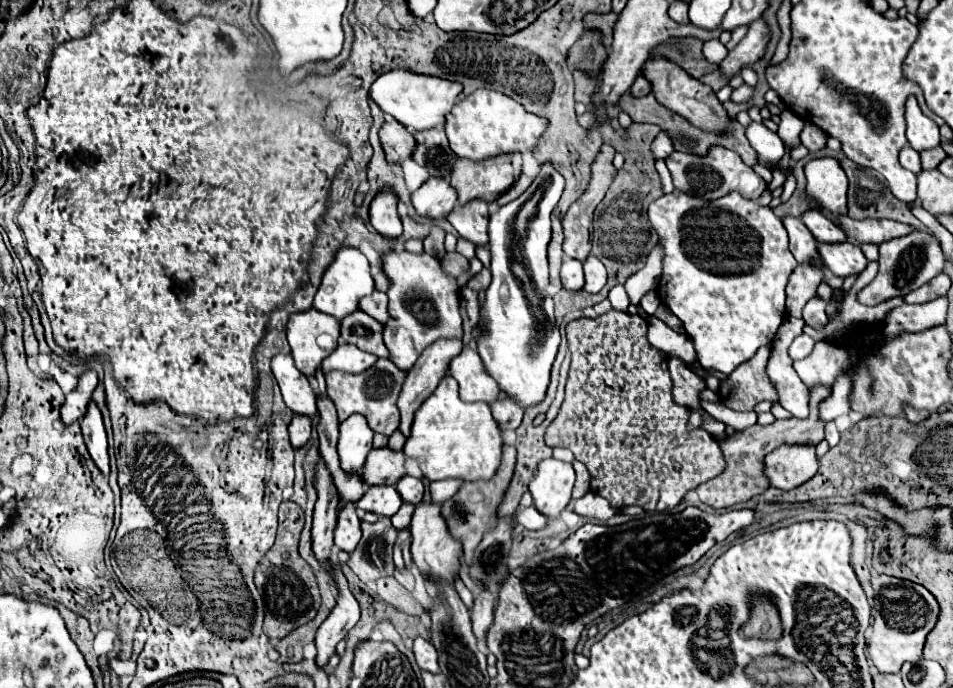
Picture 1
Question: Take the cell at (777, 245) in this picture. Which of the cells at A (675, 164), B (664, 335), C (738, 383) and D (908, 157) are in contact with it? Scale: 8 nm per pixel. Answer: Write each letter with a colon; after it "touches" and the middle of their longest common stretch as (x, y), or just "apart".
A: touches (716, 198)
B: touches (692, 345)
C: touches (750, 358)
D: apart

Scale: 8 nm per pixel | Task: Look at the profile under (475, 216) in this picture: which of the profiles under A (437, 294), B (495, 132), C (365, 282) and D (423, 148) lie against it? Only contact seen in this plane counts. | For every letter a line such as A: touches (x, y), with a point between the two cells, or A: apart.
A: apart
B: apart
C: apart
D: apart

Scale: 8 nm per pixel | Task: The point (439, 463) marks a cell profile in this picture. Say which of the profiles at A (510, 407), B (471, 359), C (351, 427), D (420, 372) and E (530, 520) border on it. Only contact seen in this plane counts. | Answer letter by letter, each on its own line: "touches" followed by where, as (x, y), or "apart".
A: touches (494, 419)
B: touches (459, 395)
C: apart
D: touches (421, 404)
E: apart

